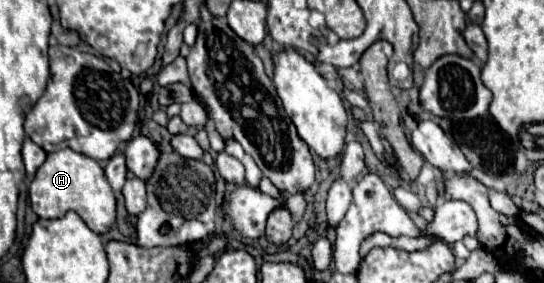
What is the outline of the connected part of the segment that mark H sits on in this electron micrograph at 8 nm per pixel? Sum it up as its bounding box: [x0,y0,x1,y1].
[30,148,116,234]

